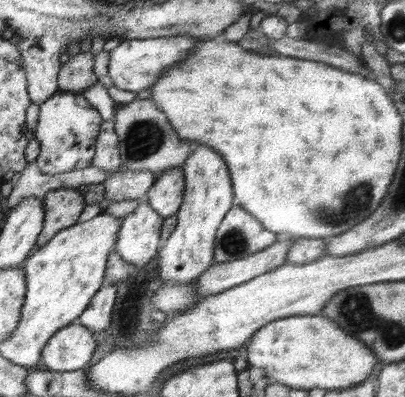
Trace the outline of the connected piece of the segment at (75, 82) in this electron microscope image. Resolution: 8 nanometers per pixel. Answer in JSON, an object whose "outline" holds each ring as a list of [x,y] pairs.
{"outline":[[[80,52],[62,67],[60,87],[63,91],[85,91],[98,84],[101,77],[94,72],[94,54]]]}

